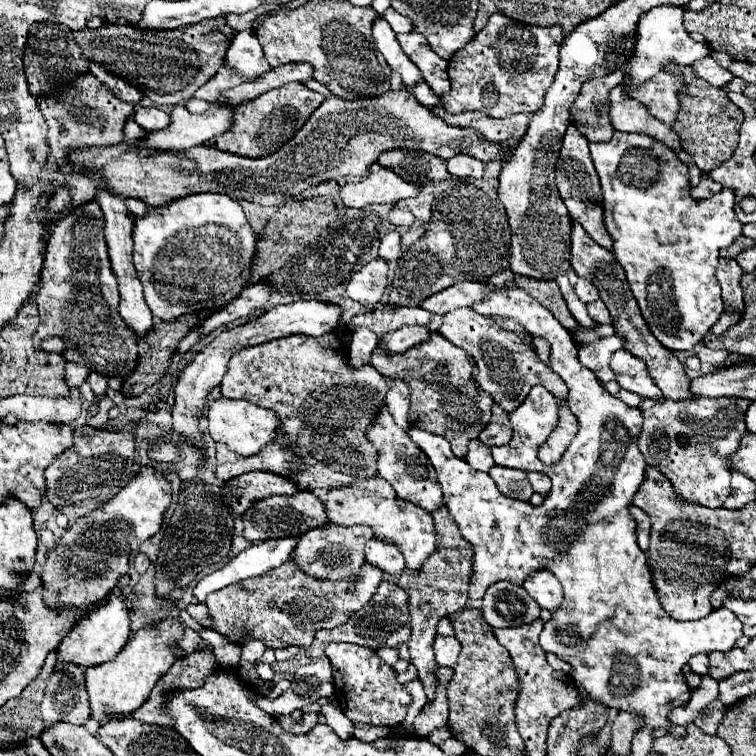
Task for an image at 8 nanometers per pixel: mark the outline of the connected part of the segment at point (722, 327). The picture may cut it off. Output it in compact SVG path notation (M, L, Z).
M723 313L721 315L721 319L711 327L711 331L715 333L715 335L721 335L721 333L725 333L731 325L735 325L735 323L739 323L739 319L741 319L741 315L739 313Z

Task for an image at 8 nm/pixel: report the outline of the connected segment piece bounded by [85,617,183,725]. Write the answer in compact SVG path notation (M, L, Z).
M169 617L163 623L157 623L155 627L145 627L135 633L133 639L127 641L127 645L121 649L121 653L97 667L91 667L85 671L85 689L89 695L91 705L91 717L105 725L113 717L129 717L137 707L149 699L151 689L157 685L157 681L167 673L167 669L173 665L175 655L171 653L171 645L179 643L183 637L183 627Z

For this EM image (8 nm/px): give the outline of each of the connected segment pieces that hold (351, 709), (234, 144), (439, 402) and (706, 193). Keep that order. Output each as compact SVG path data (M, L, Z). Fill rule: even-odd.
M329 643L325 655L329 655L333 669L335 699L339 701L345 717L349 717L353 723L385 727L401 725L407 715L407 707L411 705L411 695L401 683L397 683L397 673L391 665L387 665L375 651L353 647L351 643Z
M289 83L285 87L277 87L265 95L259 95L253 101L239 105L237 115L233 115L233 127L225 131L225 135L217 135L217 139L209 139L207 147L215 147L219 151L227 151L239 157L265 157L279 151L309 119L309 115L323 103L323 95L307 89L301 83Z
M439 333L429 335L425 343L419 343L401 355L373 355L371 365L377 367L377 371L383 375L401 379L409 385L411 427L419 427L433 435L443 435L451 443L457 457L465 457L467 443L477 439L491 419L493 399L477 387L473 377L477 367L473 359Z
M703 173L703 175L701 175L699 185L691 189L691 195L693 195L695 199L707 199L707 197L711 197L711 195L719 193L719 191L721 191L721 185L719 185L717 181L709 179L709 177Z

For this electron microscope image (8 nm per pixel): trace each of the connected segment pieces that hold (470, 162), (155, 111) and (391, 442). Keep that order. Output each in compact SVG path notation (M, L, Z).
M455 155L447 161L447 167L449 167L449 173L455 175L455 177L471 177L471 179L481 179L483 175L483 163L477 161L475 157L469 157L469 155Z
M137 107L133 113L133 121L147 131L159 131L169 125L169 115L159 107Z
M383 405L377 411L377 417L367 429L367 439L377 449L377 475L383 477L389 485L393 485L401 499L411 501L427 511L435 511L443 503L441 485L437 483L437 475L433 471L433 465L429 463L429 457L409 439L409 435L403 429L395 425L387 405Z

